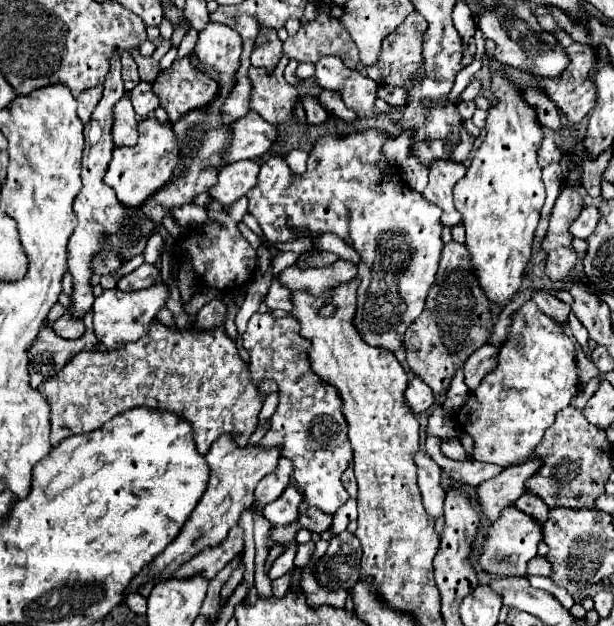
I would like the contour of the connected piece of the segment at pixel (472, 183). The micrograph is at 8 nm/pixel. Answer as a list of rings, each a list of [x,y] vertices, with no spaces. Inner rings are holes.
[[[502,74],[492,76],[492,94],[496,96],[494,106],[488,110],[486,138],[476,152],[466,176],[454,186],[454,204],[462,214],[462,224],[466,230],[466,248],[472,256],[472,270],[480,278],[480,288],[494,306],[506,306],[508,300],[522,286],[522,272],[532,256],[532,240],[536,226],[540,222],[540,208],[544,206],[544,184],[542,170],[536,162],[536,152],[542,142],[542,128],[536,124],[536,110],[526,104],[524,96],[512,86],[512,82]]]

